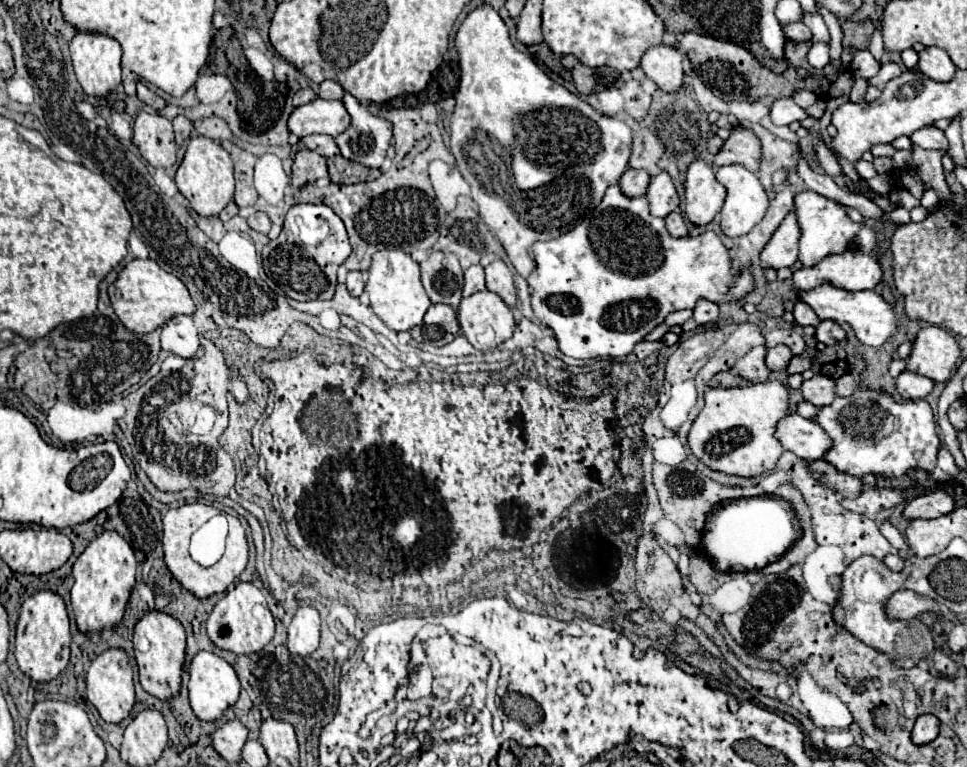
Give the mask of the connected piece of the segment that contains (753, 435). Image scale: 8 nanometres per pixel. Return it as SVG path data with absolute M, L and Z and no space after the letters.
M767 379L745 387L707 389L705 407L689 431L689 447L693 455L715 471L741 477L767 473L777 465L777 459L783 453L783 445L775 437L775 429L789 411L789 391L779 379Z

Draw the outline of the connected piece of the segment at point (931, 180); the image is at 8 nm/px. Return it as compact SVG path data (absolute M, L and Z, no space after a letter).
M913 143L913 167L917 169L925 187L933 187L939 197L941 197L941 193L951 193L945 183L945 177L943 177L941 157L943 157L941 151L927 151Z

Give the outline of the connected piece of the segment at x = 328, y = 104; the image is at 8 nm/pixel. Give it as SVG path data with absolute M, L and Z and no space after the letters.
M317 97L315 101L295 107L289 117L289 131L297 137L311 133L339 135L349 125L349 113L341 101L327 101Z

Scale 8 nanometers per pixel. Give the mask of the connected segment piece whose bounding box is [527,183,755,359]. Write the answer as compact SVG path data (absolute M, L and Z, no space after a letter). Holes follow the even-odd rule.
M609 185L603 197L603 209L595 211L595 219L585 219L575 229L549 241L537 241L529 249L531 259L537 263L527 283L531 287L531 305L541 323L555 331L559 349L575 359L593 357L625 357L639 341L645 339L665 317L673 311L695 309L699 299L713 301L717 305L737 303L755 291L755 279L751 267L741 273L733 273L727 247L713 231L705 231L697 237L671 237L665 219L649 213L649 201L645 195L627 197L619 185ZM721 287L727 287L723 293Z

